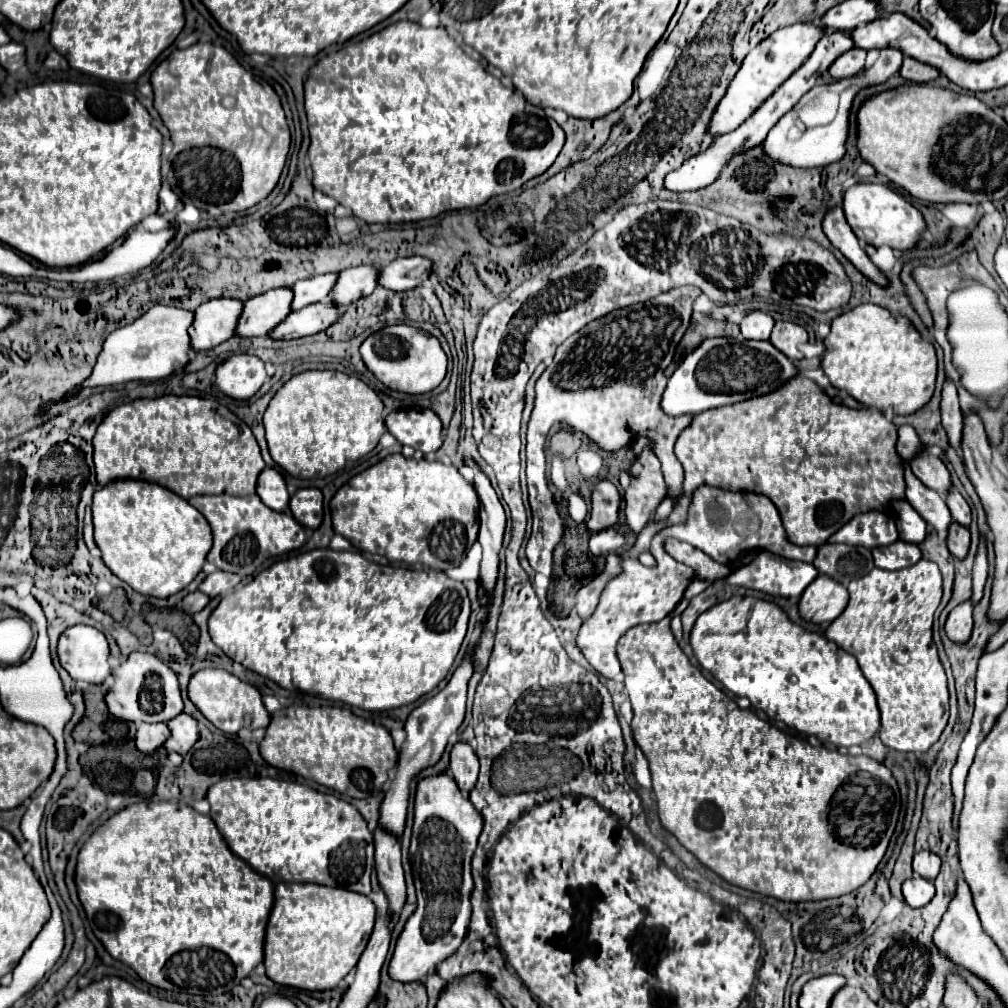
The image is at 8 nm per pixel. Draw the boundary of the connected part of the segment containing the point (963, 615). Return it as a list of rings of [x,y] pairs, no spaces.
[[[962,602],[960,606],[956,606],[948,614],[944,630],[950,640],[966,642],[972,632],[972,602]]]

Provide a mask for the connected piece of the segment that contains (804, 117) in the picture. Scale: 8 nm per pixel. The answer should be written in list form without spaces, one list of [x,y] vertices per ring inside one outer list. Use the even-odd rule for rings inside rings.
[[[892,48],[880,50],[878,60],[870,68],[862,70],[860,74],[856,74],[852,78],[832,82],[832,84],[816,84],[768,132],[766,140],[762,142],[762,154],[766,158],[770,158],[772,162],[786,164],[786,166],[792,166],[792,168],[820,168],[820,166],[828,166],[828,164],[844,158],[848,128],[850,128],[850,110],[852,110],[854,98],[862,90],[866,90],[870,86],[876,86],[876,84],[884,84],[890,76],[898,74],[898,70],[902,66],[902,60],[904,60],[904,54],[900,50],[892,50]],[[833,117],[834,120],[832,120]],[[831,120],[832,122],[830,122]],[[828,122],[830,124],[826,124],[826,126],[812,126],[812,124],[808,126],[808,123]]]

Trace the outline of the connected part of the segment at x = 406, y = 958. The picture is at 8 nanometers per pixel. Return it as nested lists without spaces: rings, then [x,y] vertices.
[[[438,774],[418,782],[410,844],[418,908],[406,922],[388,964],[392,980],[414,982],[424,978],[430,968],[442,962],[442,958],[452,956],[464,940],[472,914],[470,894],[474,880],[470,860],[474,856],[480,830],[482,816],[476,814],[472,802],[462,796],[452,776]]]

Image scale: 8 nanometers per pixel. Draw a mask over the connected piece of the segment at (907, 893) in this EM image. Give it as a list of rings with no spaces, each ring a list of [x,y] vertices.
[[[916,874],[908,882],[904,882],[902,894],[912,908],[920,908],[934,898],[934,882],[928,878],[920,878]]]

